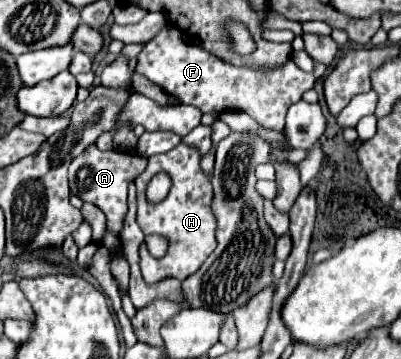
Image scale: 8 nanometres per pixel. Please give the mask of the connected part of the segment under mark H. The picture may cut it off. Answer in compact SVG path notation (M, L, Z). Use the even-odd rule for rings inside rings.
M180 143L168 153L162 155L152 155L148 159L146 171L136 179L136 189L138 189L138 225L144 235L164 235L170 241L170 249L166 257L154 259L148 253L146 243L140 245L140 267L142 267L142 277L146 283L156 283L168 275L176 279L186 279L188 275L196 273L204 259L216 249L216 237L214 237L214 215L210 211L210 201L212 201L212 185L210 177L206 177L200 171L200 153L194 147L188 147ZM160 171L166 171L172 177L172 189L168 197L158 203L150 205L144 197L146 183Z

